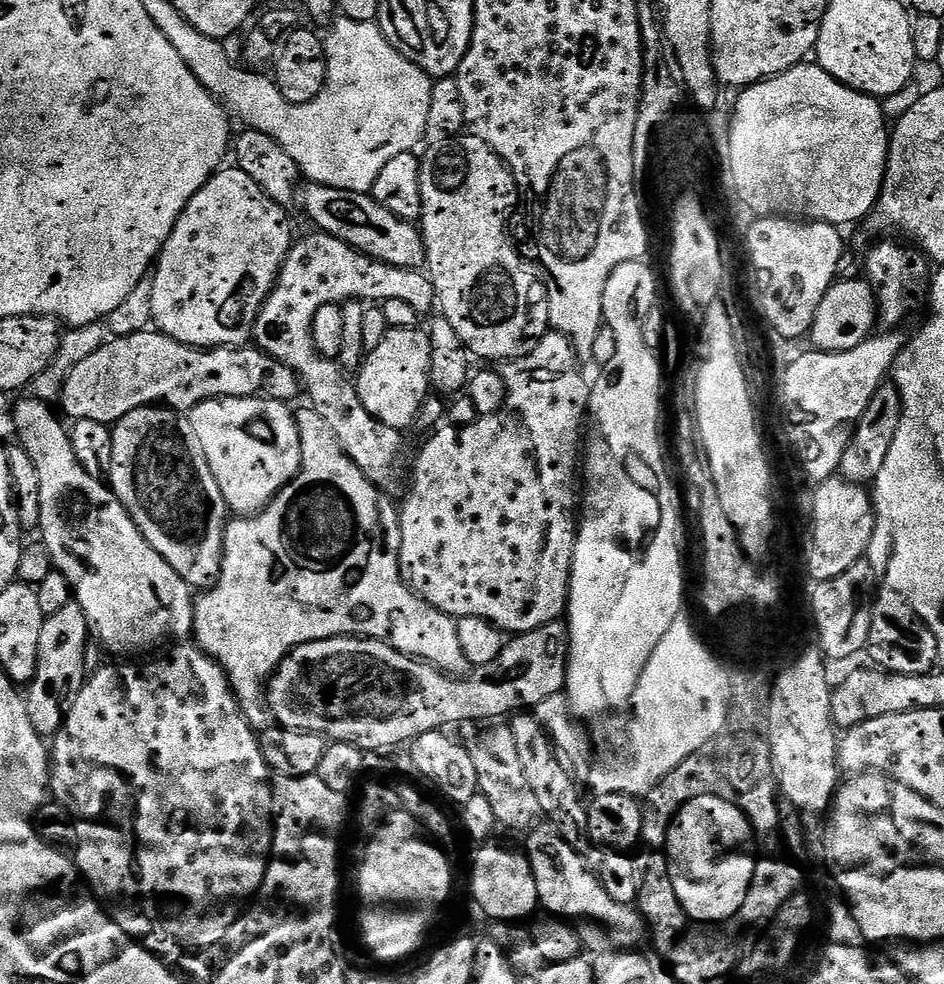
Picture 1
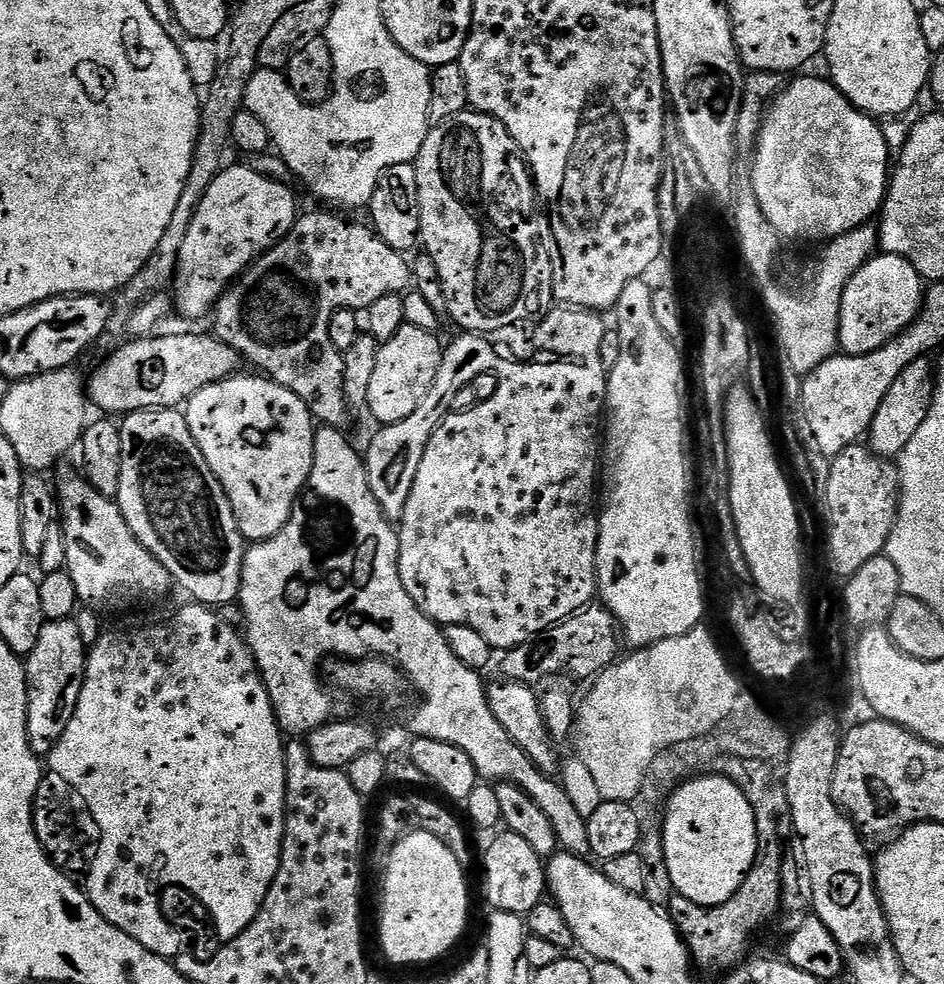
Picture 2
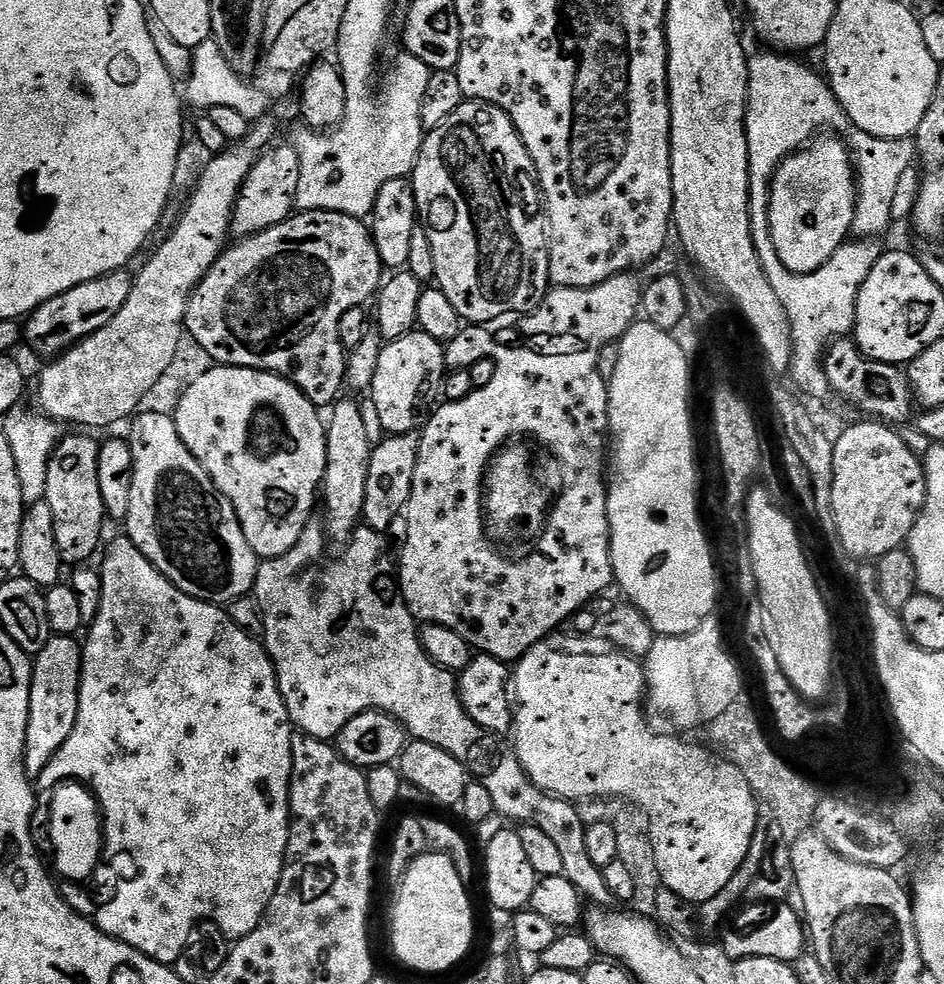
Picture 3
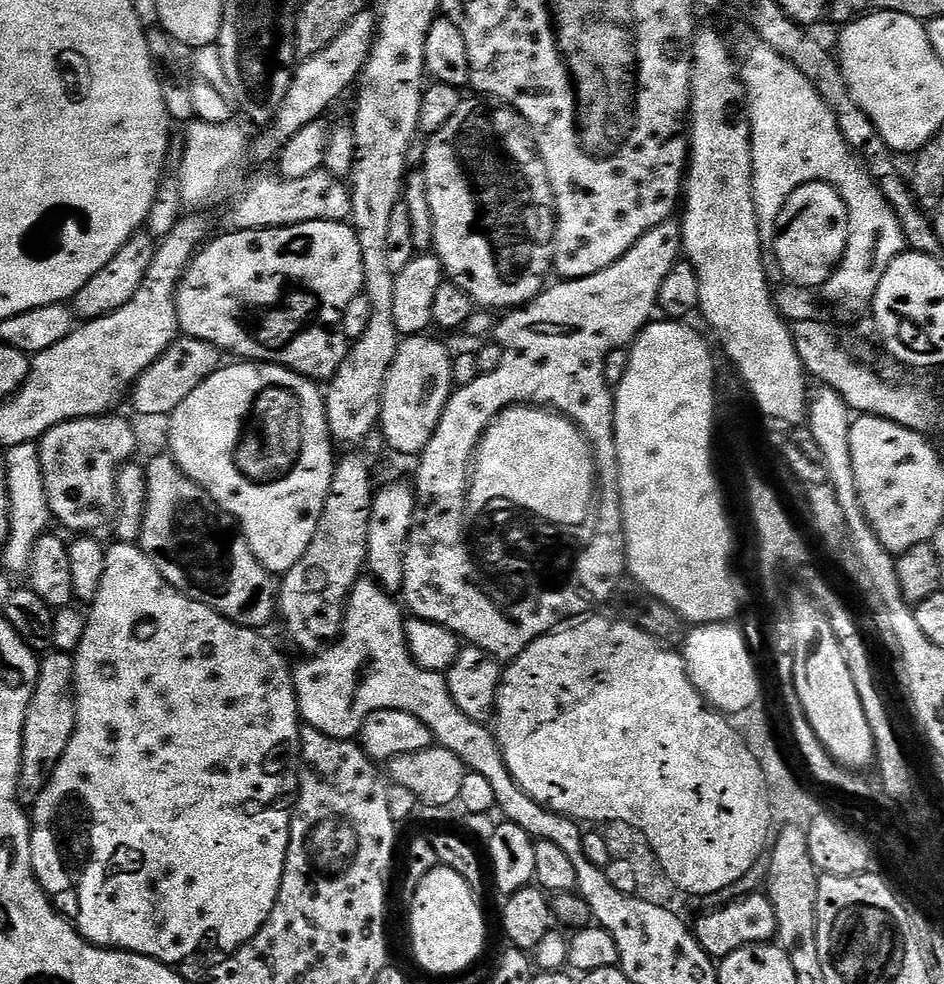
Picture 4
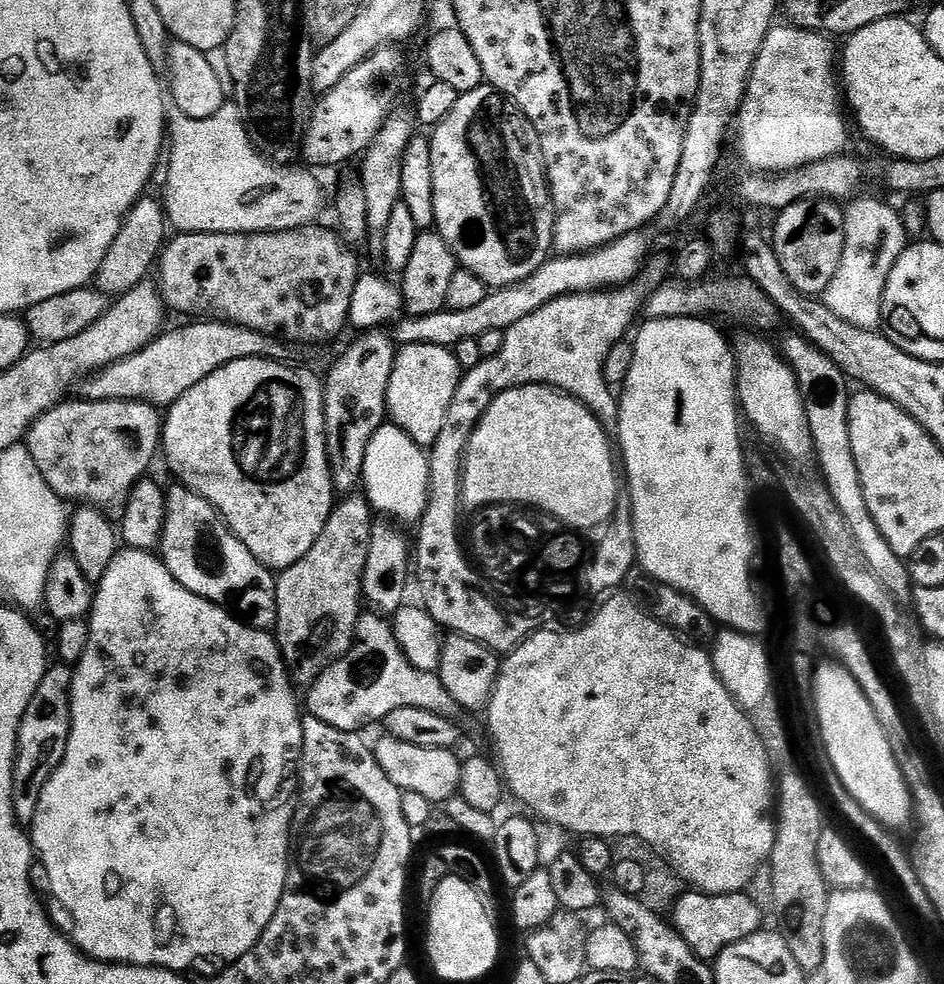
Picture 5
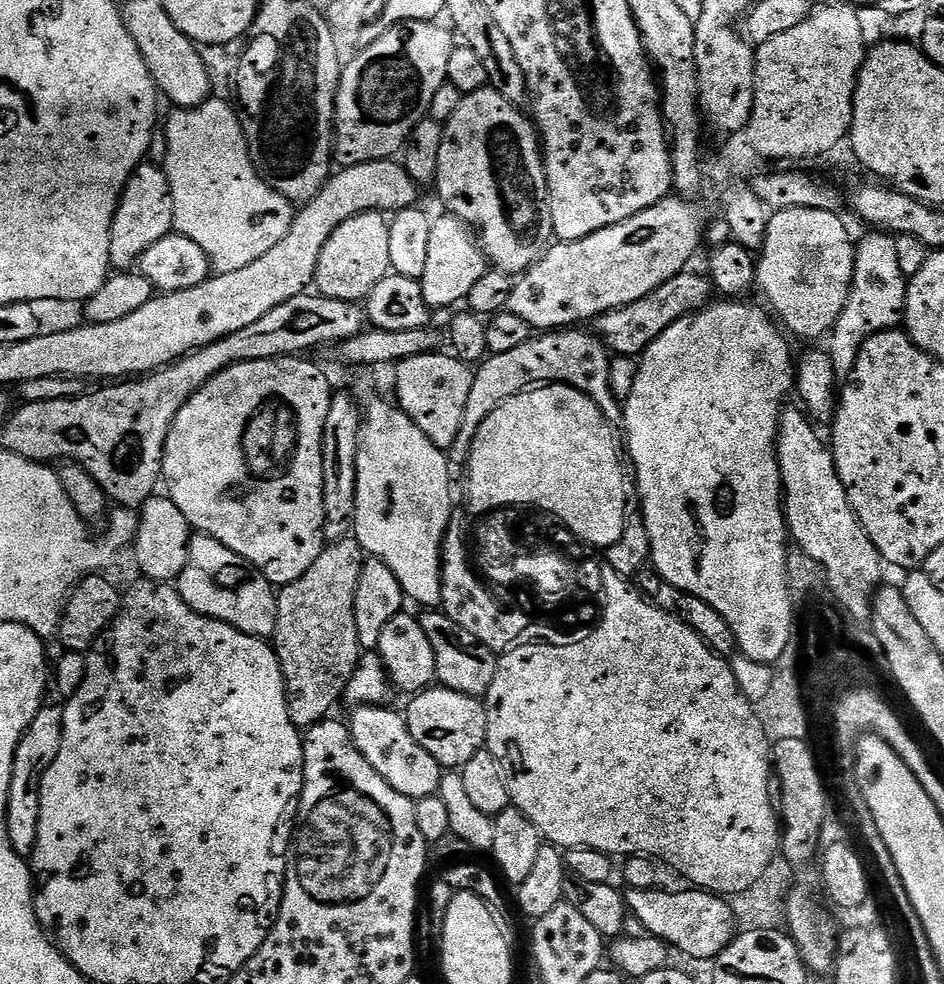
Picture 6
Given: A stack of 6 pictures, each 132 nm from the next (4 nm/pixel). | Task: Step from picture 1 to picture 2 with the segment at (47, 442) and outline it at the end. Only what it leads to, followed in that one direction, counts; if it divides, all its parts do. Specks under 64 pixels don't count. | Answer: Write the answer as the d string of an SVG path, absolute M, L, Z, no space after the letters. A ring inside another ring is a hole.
M83 475L62 477L54 491L58 505L58 528L66 546L64 567L74 582L74 590L78 590L81 605L92 610L124 608L139 600L160 600L174 588L172 576L140 545L126 518L120 513L119 503L115 499L103 496Z

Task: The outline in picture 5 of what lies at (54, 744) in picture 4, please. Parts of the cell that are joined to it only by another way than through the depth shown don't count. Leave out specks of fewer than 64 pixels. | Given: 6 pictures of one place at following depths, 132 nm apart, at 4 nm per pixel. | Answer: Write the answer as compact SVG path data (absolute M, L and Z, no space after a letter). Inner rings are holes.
M52 666L44 673L34 698L20 723L16 739L16 765L12 771L12 801L14 814L21 825L31 825L34 810L38 810L38 798L54 770L66 754L66 746L72 729L72 674L68 666Z

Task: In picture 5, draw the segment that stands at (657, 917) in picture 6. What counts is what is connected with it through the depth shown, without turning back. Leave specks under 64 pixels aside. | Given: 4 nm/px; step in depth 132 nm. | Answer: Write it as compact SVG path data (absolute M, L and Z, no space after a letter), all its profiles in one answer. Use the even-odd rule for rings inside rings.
M747 891L721 896L709 896L707 892L686 892L675 897L673 904L676 905L672 908L670 923L699 960L715 961L726 946L734 946L761 931L760 908L748 895Z

